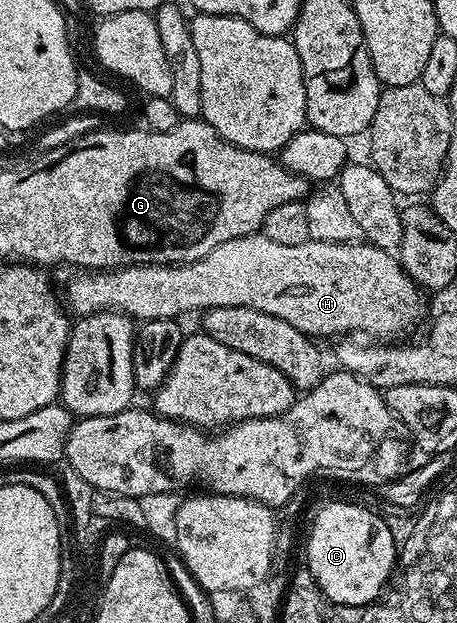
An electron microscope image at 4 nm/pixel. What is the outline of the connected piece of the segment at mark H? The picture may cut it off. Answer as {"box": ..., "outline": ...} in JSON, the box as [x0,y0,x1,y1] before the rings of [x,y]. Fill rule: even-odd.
{"box":[64,233,423,341],"outline":[[[255,233],[224,241],[224,245],[216,245],[212,253],[200,257],[194,263],[135,265],[121,269],[98,269],[93,273],[79,275],[82,276],[67,285],[66,299],[64,295],[65,306],[74,317],[94,315],[98,311],[121,311],[135,320],[145,321],[178,319],[189,311],[201,312],[215,307],[247,307],[272,313],[272,317],[288,321],[288,325],[311,337],[350,337],[357,333],[374,341],[397,340],[422,319],[423,292],[412,281],[412,277],[408,277],[406,270],[391,252],[365,241],[333,243],[309,238],[300,245],[279,245],[277,241],[268,241],[266,235]]]}

